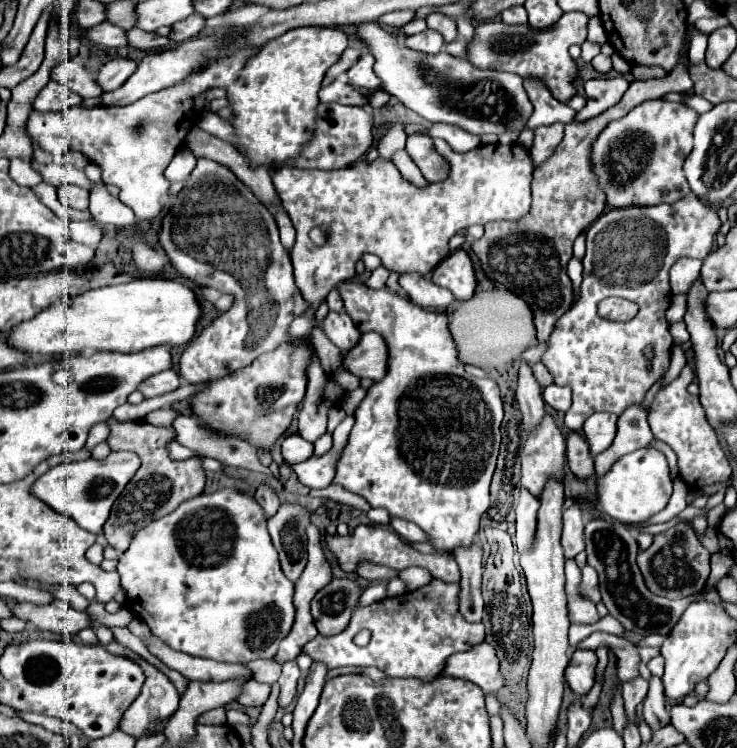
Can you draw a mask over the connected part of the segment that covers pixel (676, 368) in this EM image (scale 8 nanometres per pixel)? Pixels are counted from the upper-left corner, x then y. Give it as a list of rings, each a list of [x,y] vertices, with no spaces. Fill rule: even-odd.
[[[674,345],[671,352],[671,362],[668,371],[664,376],[662,386],[672,382],[680,374],[683,367],[686,365],[685,352],[680,346]]]

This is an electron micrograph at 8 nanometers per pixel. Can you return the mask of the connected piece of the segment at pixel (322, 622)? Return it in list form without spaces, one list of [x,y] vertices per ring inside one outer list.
[[[335,578],[311,602],[315,626],[321,636],[335,636],[343,632],[359,604],[363,588],[353,578]]]

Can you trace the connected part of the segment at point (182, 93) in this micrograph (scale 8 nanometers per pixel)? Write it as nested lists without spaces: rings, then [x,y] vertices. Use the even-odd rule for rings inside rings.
[[[235,44],[235,48],[227,50],[227,56],[209,60],[201,70],[189,74],[179,84],[147,94],[129,106],[73,106],[63,112],[33,110],[27,118],[27,132],[43,152],[49,152],[55,158],[63,158],[67,150],[77,150],[89,162],[101,166],[103,184],[115,184],[121,190],[119,200],[135,212],[137,220],[151,220],[159,216],[159,200],[169,190],[163,170],[185,142],[191,122],[195,124],[195,98],[211,88],[227,90],[227,86],[239,78],[239,72],[259,48]]]

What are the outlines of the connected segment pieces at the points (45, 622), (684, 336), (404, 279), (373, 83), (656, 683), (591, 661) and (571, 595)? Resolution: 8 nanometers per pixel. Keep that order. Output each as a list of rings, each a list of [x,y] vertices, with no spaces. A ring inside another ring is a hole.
[[[55,600],[47,606],[33,606],[19,602],[15,608],[11,608],[17,618],[27,620],[31,626],[41,628],[41,630],[53,630],[53,632],[63,632],[73,636],[81,628],[89,626],[87,614],[77,612],[71,604],[63,600]]]
[[[675,322],[675,324],[671,324],[669,330],[671,330],[671,336],[673,336],[673,342],[675,342],[675,344],[689,342],[689,332],[687,332],[685,322]]]
[[[403,272],[399,274],[399,286],[403,292],[409,296],[411,302],[423,306],[423,308],[437,308],[443,310],[453,302],[453,294],[449,290],[443,290],[435,286],[429,278],[423,274],[413,274],[413,272]]]
[[[363,52],[359,56],[359,60],[347,70],[347,78],[349,84],[355,88],[365,88],[365,90],[377,90],[381,88],[379,78],[375,78],[375,72],[371,70],[373,66],[373,58],[369,52]]]
[[[657,676],[649,678],[649,692],[643,700],[643,718],[651,726],[651,730],[657,730],[659,726],[665,726],[669,722],[669,714],[663,700],[663,684]]]
[[[575,650],[571,654],[569,666],[565,670],[565,680],[569,684],[569,688],[579,694],[585,696],[593,684],[595,684],[595,666],[597,666],[597,656],[593,650]]]
[[[565,560],[565,576],[567,576],[567,600],[569,600],[569,618],[571,622],[579,622],[579,624],[595,624],[599,622],[599,612],[595,608],[595,604],[587,602],[581,594],[579,594],[579,566],[575,564],[575,560]]]

